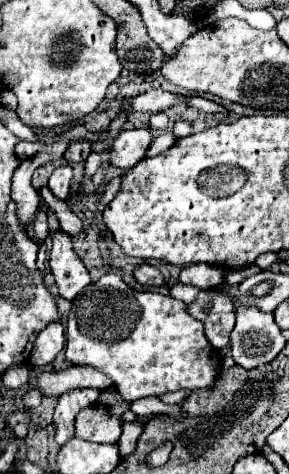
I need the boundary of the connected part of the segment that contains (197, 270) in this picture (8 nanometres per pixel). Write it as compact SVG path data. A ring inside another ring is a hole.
M192 264L192 266L182 268L180 282L182 284L192 284L200 290L208 290L208 288L216 288L216 286L224 284L224 274L226 274L226 270L222 270L218 266Z

